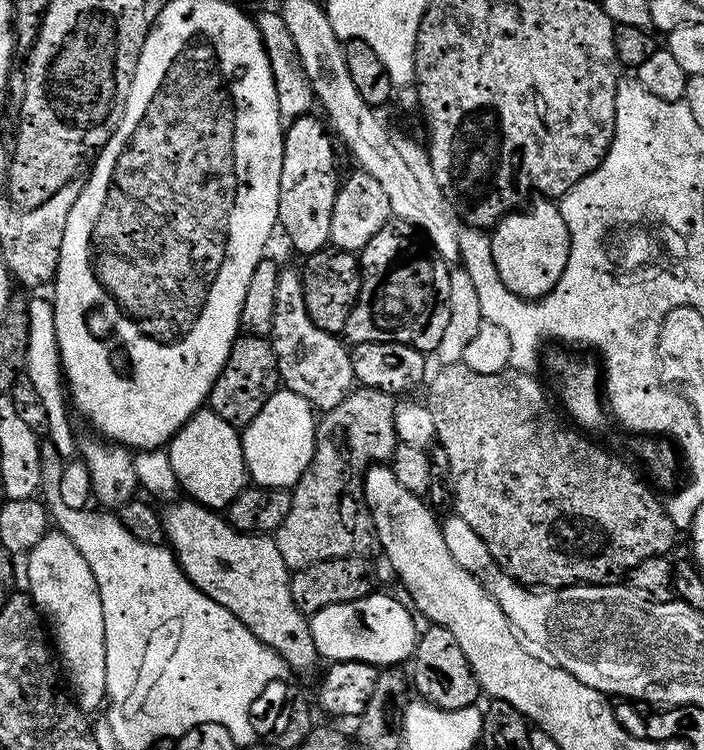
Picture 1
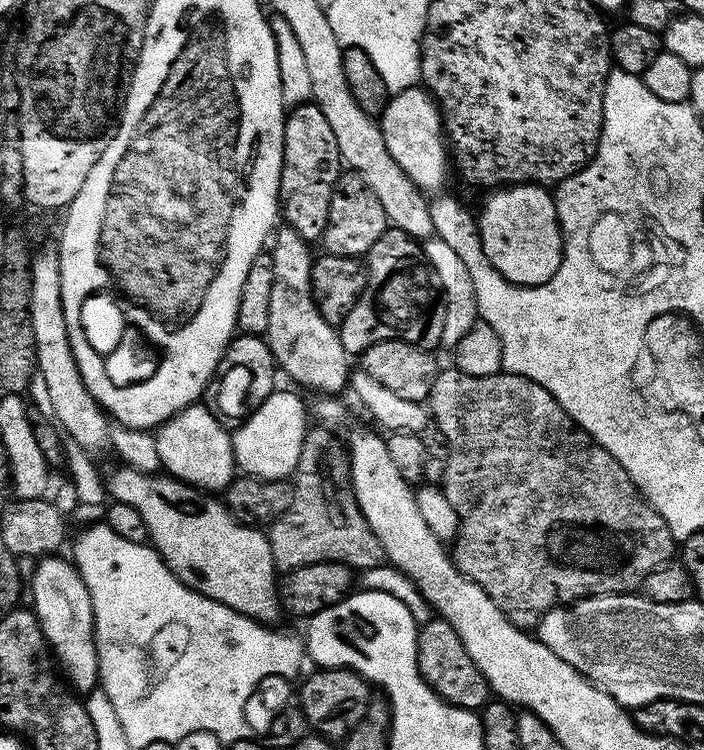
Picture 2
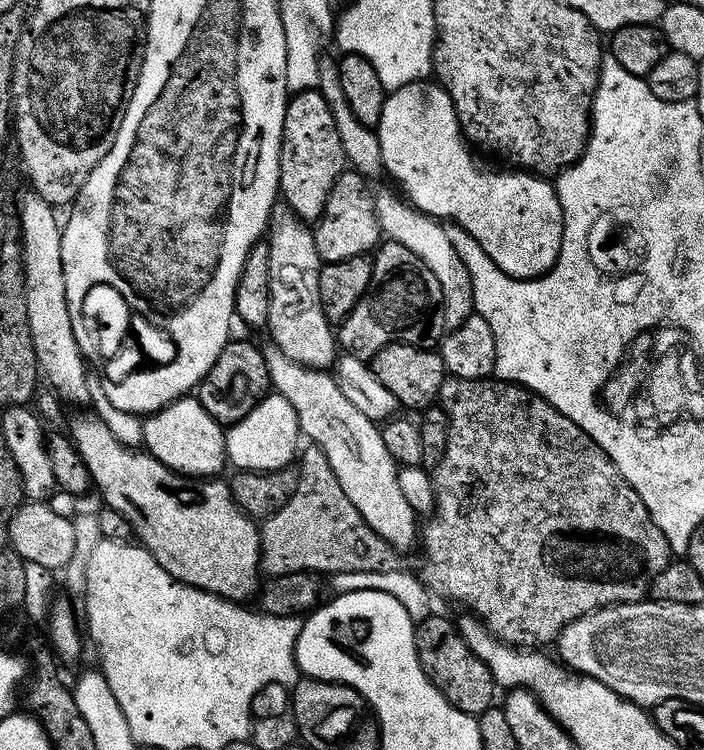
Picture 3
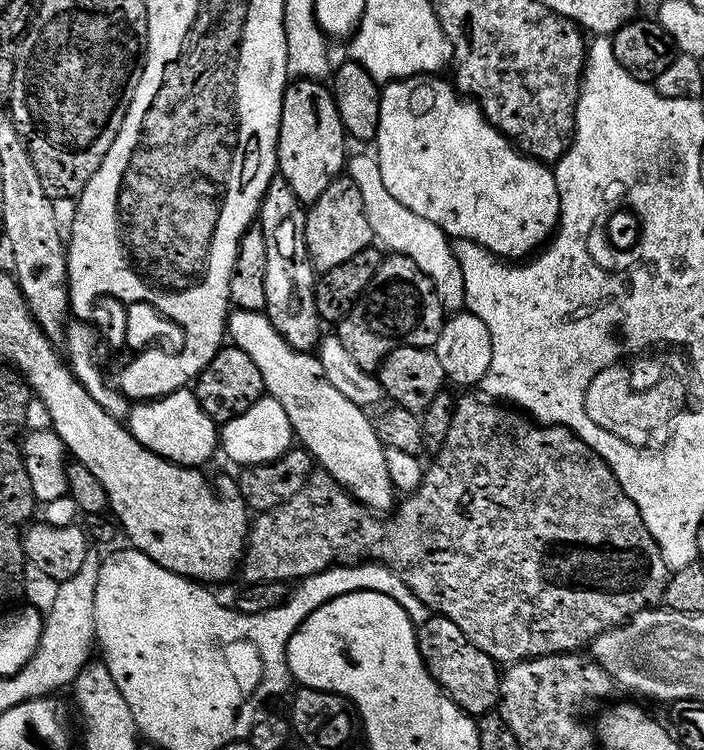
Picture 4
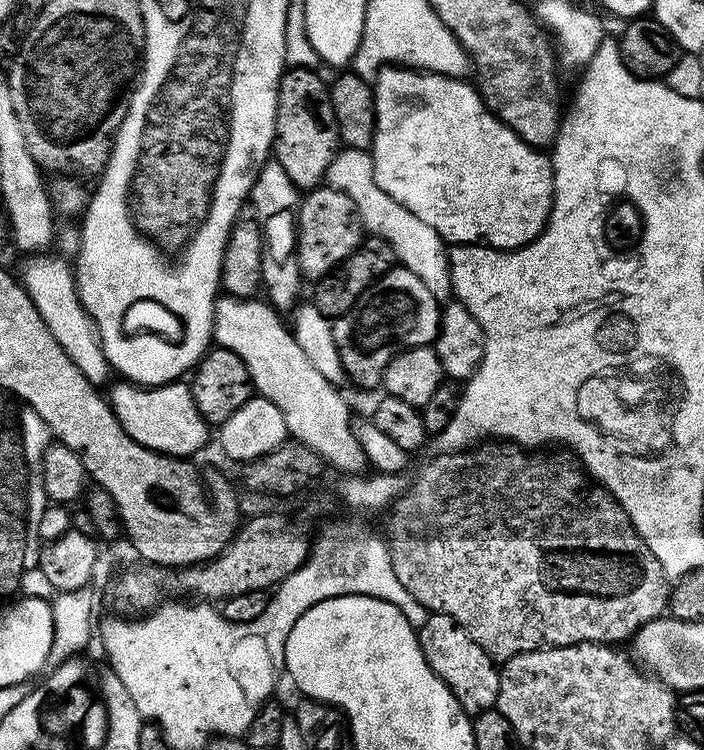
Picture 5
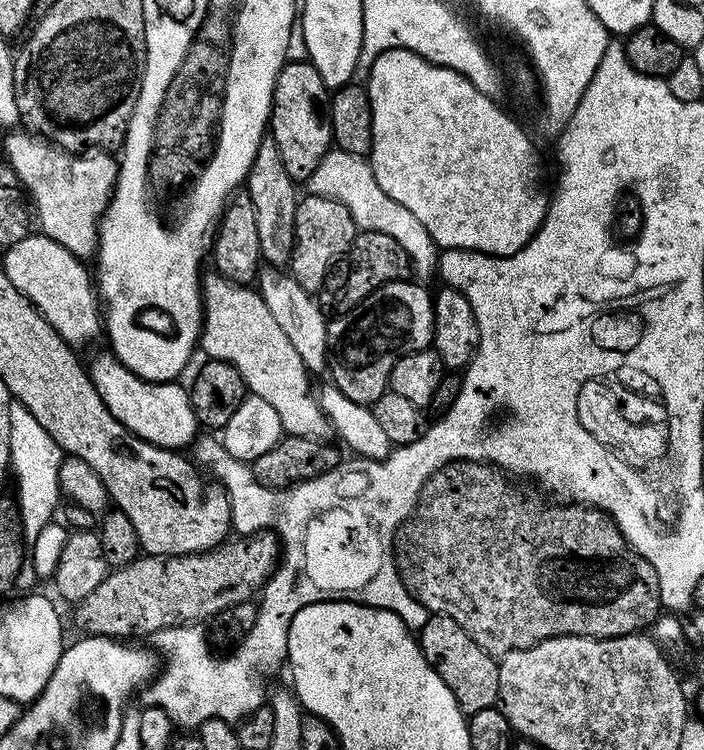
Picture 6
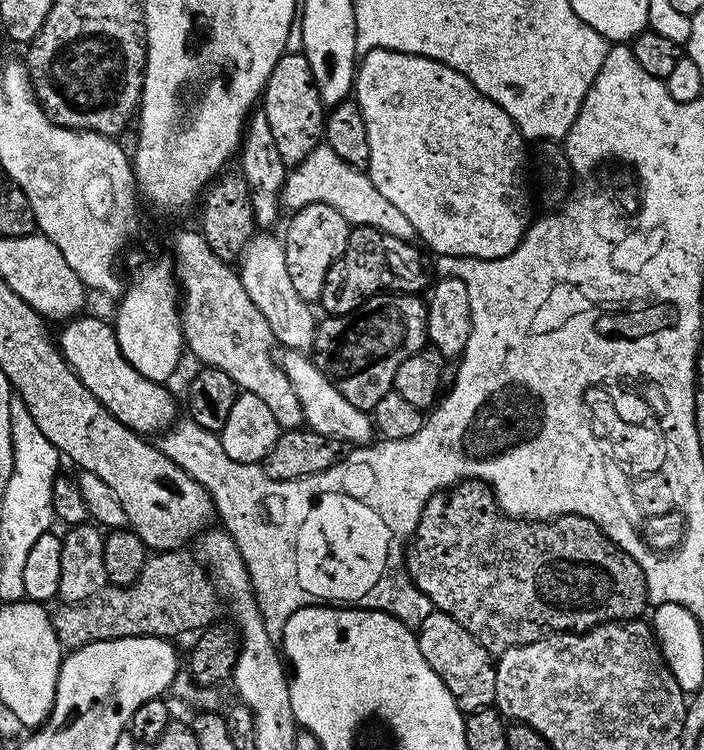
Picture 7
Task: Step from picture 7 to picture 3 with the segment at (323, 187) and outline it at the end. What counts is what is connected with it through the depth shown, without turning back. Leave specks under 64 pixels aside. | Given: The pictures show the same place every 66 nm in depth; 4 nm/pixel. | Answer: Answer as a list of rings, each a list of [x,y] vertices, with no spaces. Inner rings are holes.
[[[377,191],[375,198],[381,233],[387,239],[406,246],[406,250],[414,250],[414,254],[418,254],[418,258],[422,258],[422,262],[430,266],[430,274],[438,278],[438,286],[442,286],[444,299],[445,329],[451,330],[462,326],[462,322],[466,322],[466,318],[473,315],[474,290],[470,286],[470,270],[466,270],[466,265],[462,262],[462,258],[458,258],[454,246],[450,246],[448,228],[441,221],[417,212],[403,199],[395,200],[388,192]]]

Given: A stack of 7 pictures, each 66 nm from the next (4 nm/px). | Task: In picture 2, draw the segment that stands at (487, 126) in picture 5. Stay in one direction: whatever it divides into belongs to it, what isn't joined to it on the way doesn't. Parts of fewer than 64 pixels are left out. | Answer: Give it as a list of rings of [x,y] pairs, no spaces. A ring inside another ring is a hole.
[[[420,86],[395,93],[380,113],[378,123],[382,138],[386,138],[390,158],[394,158],[394,162],[398,162],[404,173],[425,193],[439,193],[448,172],[450,176],[450,152],[446,147],[440,110],[431,95]],[[513,184],[493,191],[492,196],[484,204],[484,209],[478,212],[478,231],[480,234],[480,249],[490,258],[494,270],[502,274],[512,284],[531,286],[544,284],[554,278],[554,270],[564,257],[564,237],[560,220],[556,216],[556,201],[553,193],[547,187],[539,184]]]

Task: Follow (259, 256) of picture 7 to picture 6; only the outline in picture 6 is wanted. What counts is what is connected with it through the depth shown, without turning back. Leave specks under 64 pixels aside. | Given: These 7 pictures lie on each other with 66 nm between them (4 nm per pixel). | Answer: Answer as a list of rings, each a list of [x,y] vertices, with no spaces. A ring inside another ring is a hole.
[[[284,270],[261,271],[258,276],[260,297],[270,306],[270,314],[282,326],[282,334],[290,338],[290,346],[298,350],[298,358],[308,368],[309,373],[316,374],[329,367],[328,359],[328,320],[326,313],[320,309],[319,299],[313,293],[302,290],[293,276]]]

